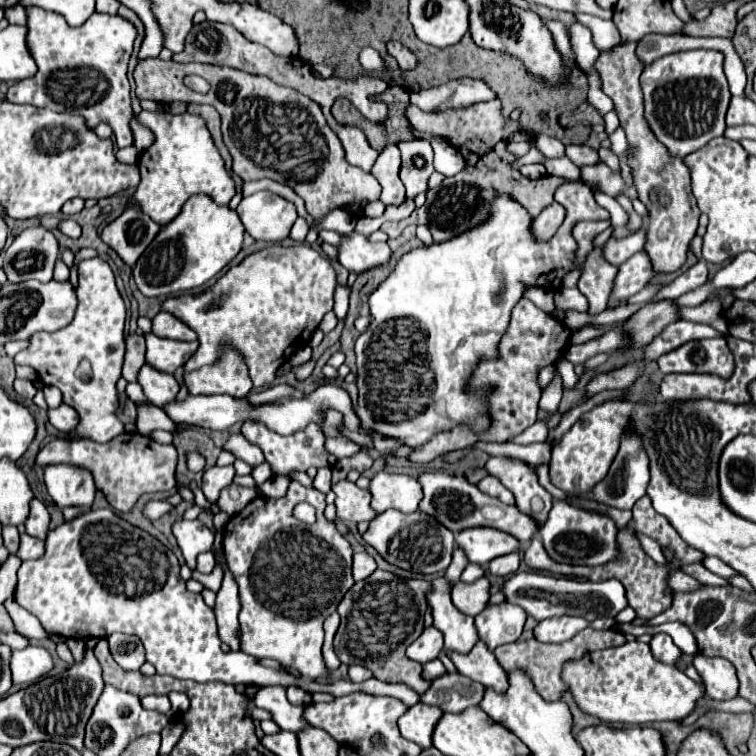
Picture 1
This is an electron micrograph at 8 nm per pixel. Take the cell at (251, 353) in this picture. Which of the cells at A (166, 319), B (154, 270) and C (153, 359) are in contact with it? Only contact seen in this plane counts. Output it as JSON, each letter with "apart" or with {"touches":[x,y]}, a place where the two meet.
{"A":{"touches":[182,321]},"B":{"touches":[177,293]},"C":{"touches":[193,353]}}

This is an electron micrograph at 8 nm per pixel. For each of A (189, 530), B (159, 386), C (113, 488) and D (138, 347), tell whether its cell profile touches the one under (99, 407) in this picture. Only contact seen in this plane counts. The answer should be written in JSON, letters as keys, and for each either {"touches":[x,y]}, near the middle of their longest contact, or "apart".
{"A":"apart","B":"apart","C":{"touches":[96,440]},"D":{"touches":[121,368]}}

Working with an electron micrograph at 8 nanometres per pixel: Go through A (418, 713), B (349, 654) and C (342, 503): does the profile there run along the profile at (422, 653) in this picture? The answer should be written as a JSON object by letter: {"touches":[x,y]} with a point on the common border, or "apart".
{"A":"apart","B":{"touches":[409,645]},"C":"apart"}

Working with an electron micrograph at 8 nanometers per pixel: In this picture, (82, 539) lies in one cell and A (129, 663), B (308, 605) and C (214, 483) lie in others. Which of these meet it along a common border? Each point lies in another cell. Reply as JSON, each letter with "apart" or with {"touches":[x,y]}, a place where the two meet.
{"A":{"touches":[132,635]},"B":{"touches":[249,654]},"C":"apart"}

